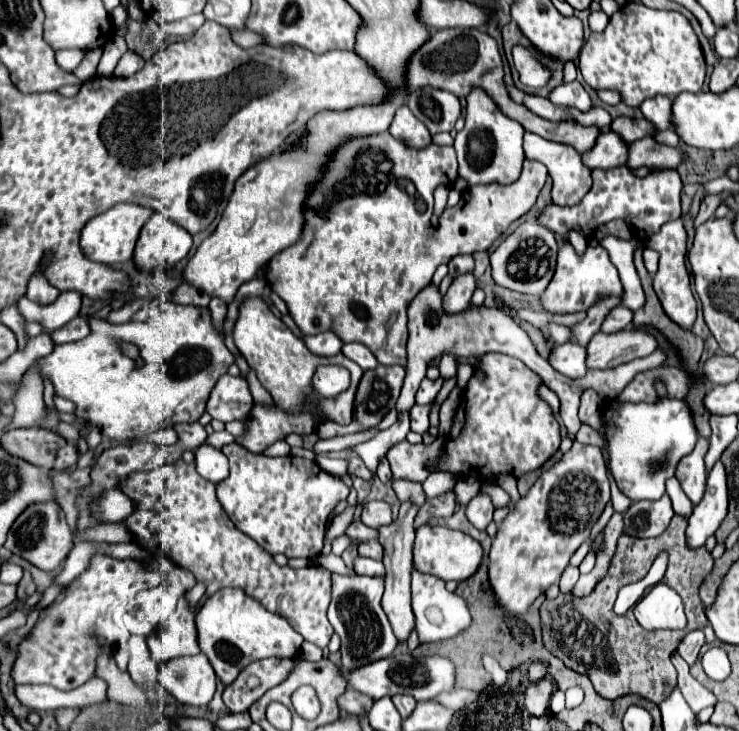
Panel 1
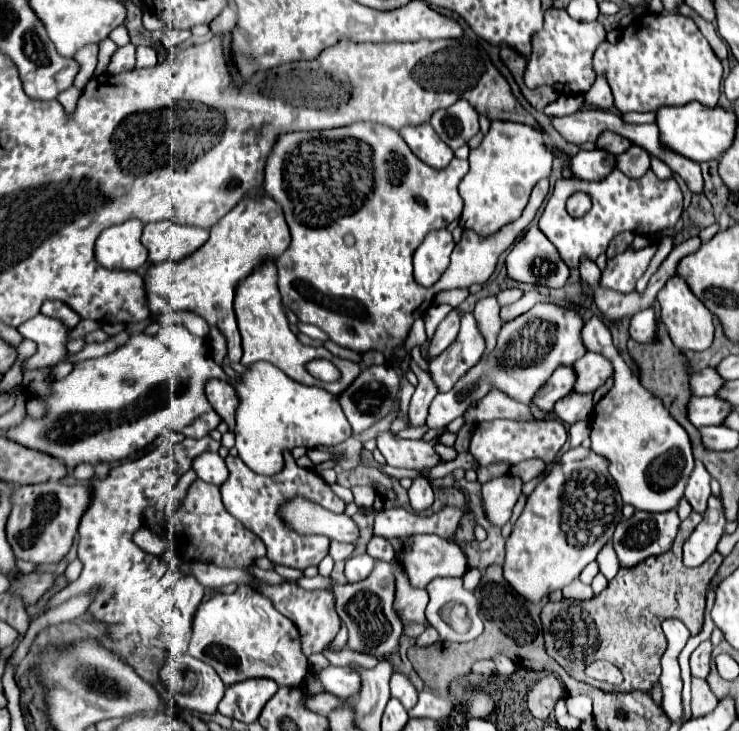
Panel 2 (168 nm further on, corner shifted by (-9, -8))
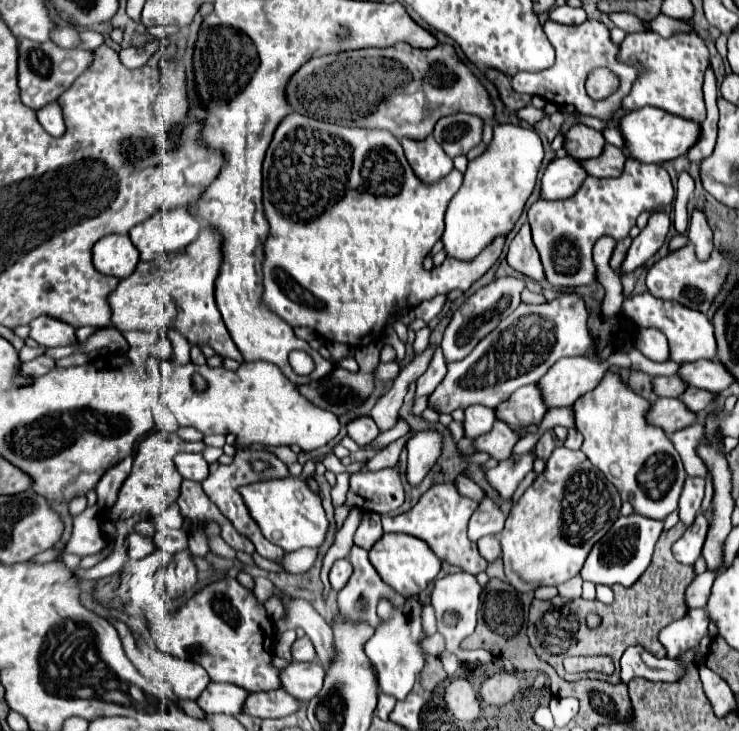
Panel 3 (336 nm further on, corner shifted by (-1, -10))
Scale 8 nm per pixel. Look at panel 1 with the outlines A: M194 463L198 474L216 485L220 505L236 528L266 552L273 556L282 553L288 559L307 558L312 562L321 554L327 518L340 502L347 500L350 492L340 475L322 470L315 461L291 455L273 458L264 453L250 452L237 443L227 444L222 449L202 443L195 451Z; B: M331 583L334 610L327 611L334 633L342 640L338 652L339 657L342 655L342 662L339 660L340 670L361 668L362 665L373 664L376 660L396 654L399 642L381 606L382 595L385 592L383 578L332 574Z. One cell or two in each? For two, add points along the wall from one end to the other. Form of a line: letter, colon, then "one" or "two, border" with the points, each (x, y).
A: two, border (222, 449), (221, 451), (228, 461), (229, 473), (224, 479), (214, 484)
B: one

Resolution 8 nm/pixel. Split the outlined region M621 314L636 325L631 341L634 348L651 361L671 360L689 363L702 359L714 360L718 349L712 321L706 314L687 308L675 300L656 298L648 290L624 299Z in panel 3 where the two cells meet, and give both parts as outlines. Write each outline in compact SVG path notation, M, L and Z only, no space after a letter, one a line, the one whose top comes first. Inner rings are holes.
M648 290L643 293L624 299L621 314L630 319L636 327L658 328L667 337L669 353L668 358L675 362L689 363L702 359L714 360L718 349L714 335L712 321L706 314L687 308L675 300L662 300L656 298Z
M636 327L631 339L634 348L644 354L651 361L662 362L668 360L669 348L667 337L658 328Z

